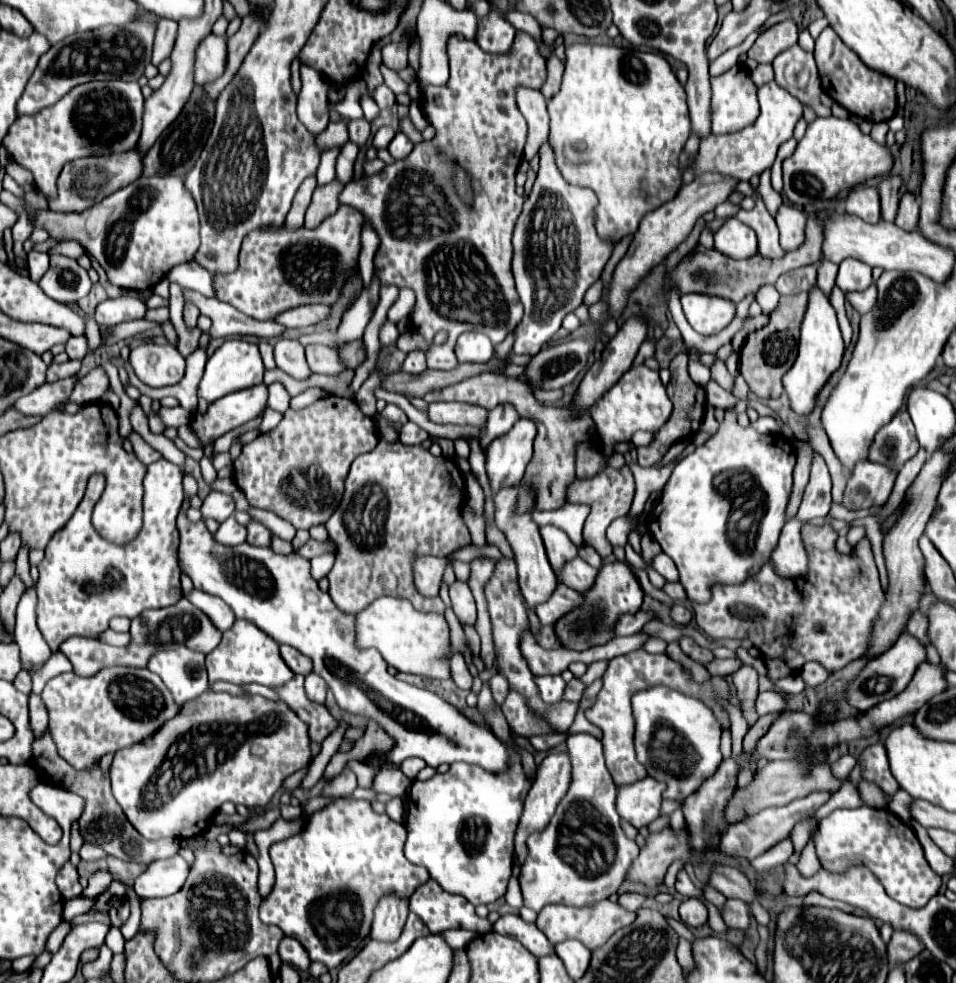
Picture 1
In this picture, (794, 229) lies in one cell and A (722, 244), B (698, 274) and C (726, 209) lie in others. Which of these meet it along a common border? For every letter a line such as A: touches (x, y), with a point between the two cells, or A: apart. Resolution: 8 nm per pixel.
A: apart
B: touches (803, 236)
C: apart

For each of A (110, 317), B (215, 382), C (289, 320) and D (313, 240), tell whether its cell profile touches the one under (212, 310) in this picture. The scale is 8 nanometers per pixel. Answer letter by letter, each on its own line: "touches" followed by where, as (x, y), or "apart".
A: apart
B: touches (237, 337)
C: touches (279, 324)
D: touches (243, 312)

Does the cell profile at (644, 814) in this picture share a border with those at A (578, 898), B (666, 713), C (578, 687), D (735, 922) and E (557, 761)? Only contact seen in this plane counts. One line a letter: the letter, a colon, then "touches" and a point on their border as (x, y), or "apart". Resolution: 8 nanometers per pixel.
A: touches (615, 804)
B: touches (661, 781)
C: apart
D: apart
E: apart

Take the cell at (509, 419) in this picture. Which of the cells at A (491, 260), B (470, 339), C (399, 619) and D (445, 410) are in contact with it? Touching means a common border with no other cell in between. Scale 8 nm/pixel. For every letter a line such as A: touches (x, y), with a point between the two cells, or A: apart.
A: apart
B: apart
C: apart
D: touches (486, 419)

